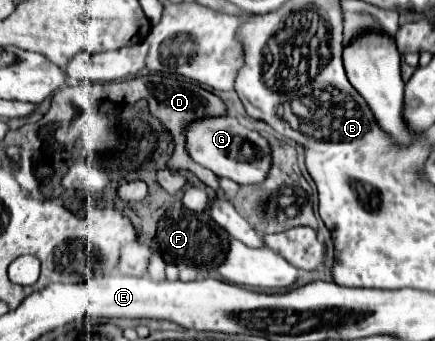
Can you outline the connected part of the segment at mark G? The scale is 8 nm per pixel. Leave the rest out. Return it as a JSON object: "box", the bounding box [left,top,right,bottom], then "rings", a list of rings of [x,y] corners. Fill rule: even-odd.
{"box":[187,117,271,185],"rings":[[[215,117],[197,121],[197,125],[189,127],[187,133],[187,149],[189,155],[203,167],[211,169],[219,177],[227,177],[237,181],[239,185],[259,185],[267,179],[271,171],[271,145],[257,131],[245,129],[233,117]]]}

